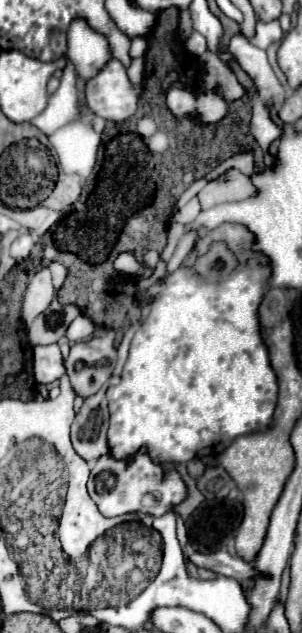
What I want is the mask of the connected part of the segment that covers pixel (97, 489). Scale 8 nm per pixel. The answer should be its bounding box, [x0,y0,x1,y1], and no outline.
[88,451,186,517]

